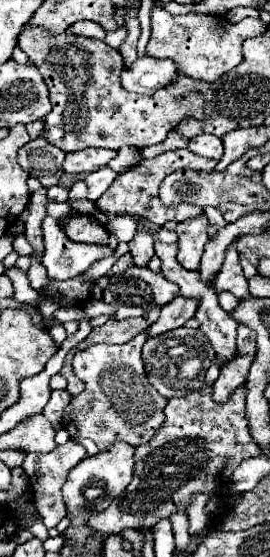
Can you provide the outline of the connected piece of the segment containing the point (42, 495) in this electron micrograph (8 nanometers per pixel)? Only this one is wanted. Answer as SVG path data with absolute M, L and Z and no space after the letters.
M67 441L65 445L59 445L59 447L55 447L55 449L49 451L49 453L41 453L41 455L33 453L33 455L27 455L27 457L25 457L23 469L25 469L25 473L29 475L29 489L33 491L35 507L37 507L37 511L41 513L43 523L45 523L47 529L57 527L57 523L67 515L67 505L65 505L65 499L63 499L61 487L63 487L63 483L67 481L69 471L71 471L79 461L83 461L85 455L87 455L85 447L81 447L79 443Z

